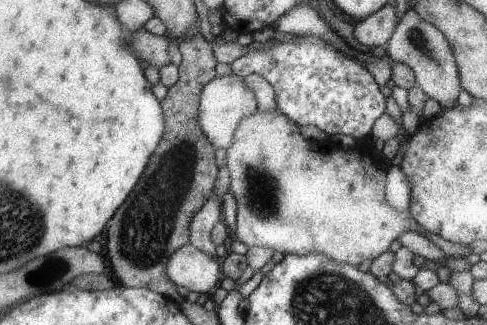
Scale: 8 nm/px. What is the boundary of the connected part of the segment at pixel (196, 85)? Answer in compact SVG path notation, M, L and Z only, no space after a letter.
M200 30L196 34L180 38L179 47L182 52L182 62L179 64L179 82L167 88L168 94L163 100L163 112L166 117L166 134L159 143L158 150L151 156L147 170L144 171L144 180L140 180L140 188L132 192L132 200L116 212L111 220L106 242L111 264L116 276L122 285L134 288L148 288L168 297L173 301L181 302L184 298L178 293L177 286L168 278L168 260L180 247L190 243L190 222L194 220L196 212L212 194L218 166L214 162L214 145L203 132L199 122L199 106L203 88L214 79L216 60L212 52L212 44L204 39Z

